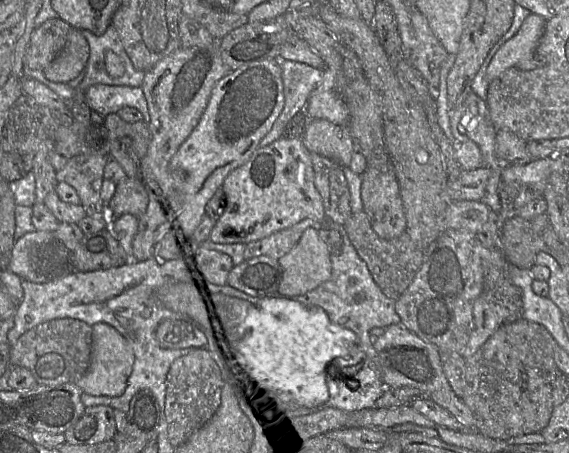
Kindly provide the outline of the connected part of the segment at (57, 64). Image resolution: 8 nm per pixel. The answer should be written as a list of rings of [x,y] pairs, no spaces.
[[[72,28],[63,49],[43,70],[44,76],[53,83],[69,83],[87,67],[89,57],[88,41],[81,30]]]

